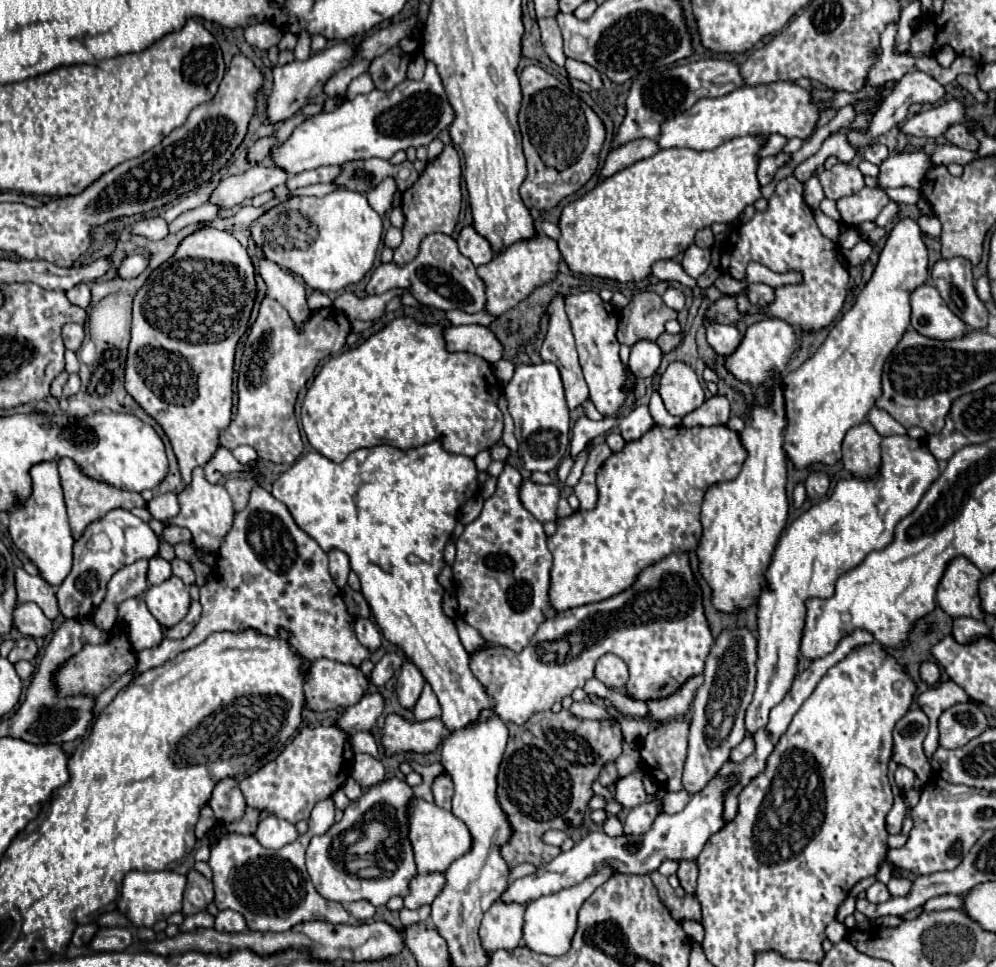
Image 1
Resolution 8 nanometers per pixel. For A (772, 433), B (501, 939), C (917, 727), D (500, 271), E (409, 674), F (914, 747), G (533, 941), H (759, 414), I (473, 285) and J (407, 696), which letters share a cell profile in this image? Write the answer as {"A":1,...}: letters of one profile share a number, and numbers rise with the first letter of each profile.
{"A":1,"B":2,"C":3,"D":4,"E":5,"F":3,"G":6,"H":1,"I":7,"J":5}

